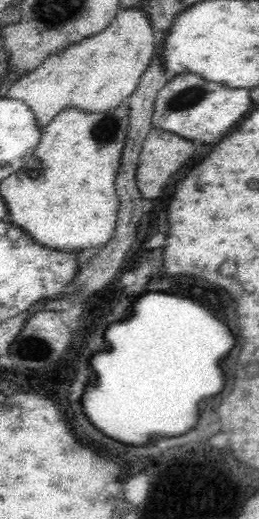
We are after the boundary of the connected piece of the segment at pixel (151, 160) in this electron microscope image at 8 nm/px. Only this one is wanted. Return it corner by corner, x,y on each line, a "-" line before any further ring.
152,129
146,137
137,163
136,181
144,199
156,199
164,191
164,183
194,153
192,141
168,131

